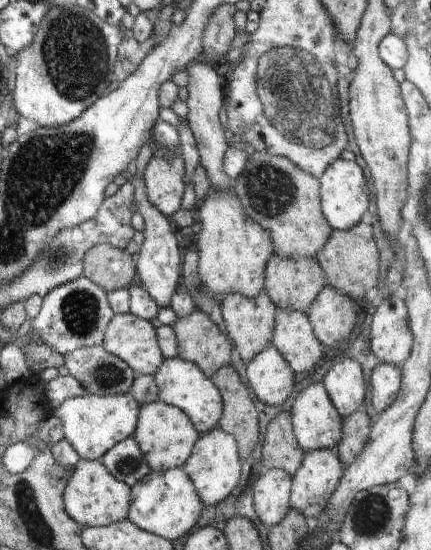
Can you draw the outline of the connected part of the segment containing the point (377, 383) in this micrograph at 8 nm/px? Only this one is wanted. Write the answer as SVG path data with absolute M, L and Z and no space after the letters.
M380 362L371 375L372 405L378 413L386 411L398 397L401 384L401 368Z

